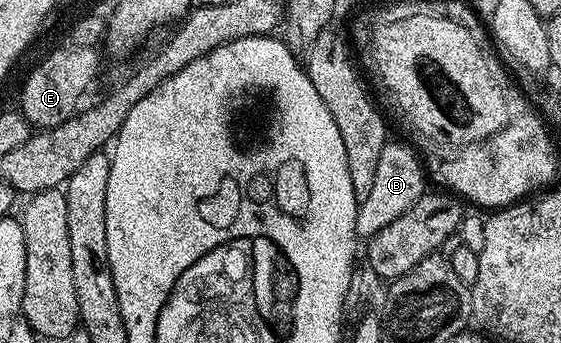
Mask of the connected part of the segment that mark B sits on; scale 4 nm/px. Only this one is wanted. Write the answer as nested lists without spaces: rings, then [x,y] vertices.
[[[389,143],[381,151],[381,159],[377,159],[377,172],[373,178],[373,187],[369,196],[359,202],[357,219],[355,220],[355,232],[360,238],[370,239],[381,231],[381,227],[389,227],[393,219],[405,215],[417,199],[421,199],[425,192],[425,165],[413,150],[407,145],[395,145]]]

